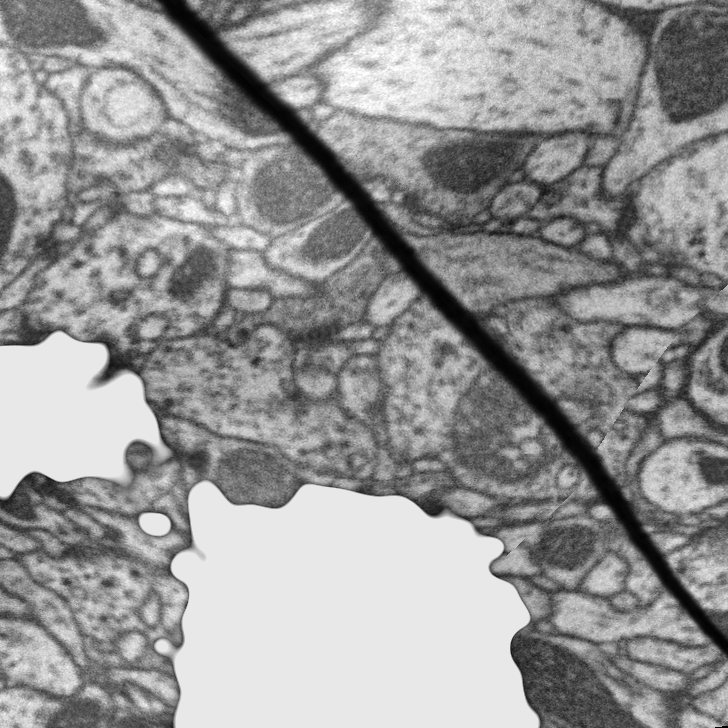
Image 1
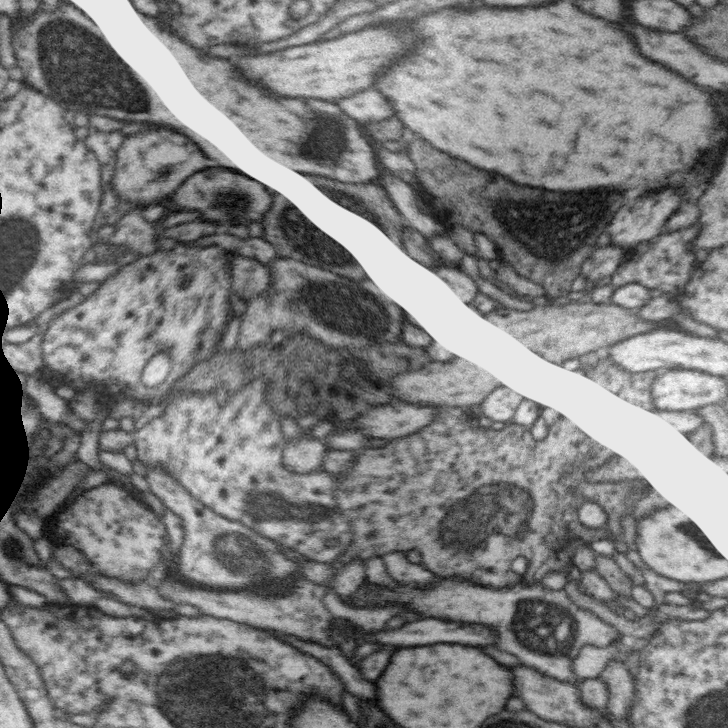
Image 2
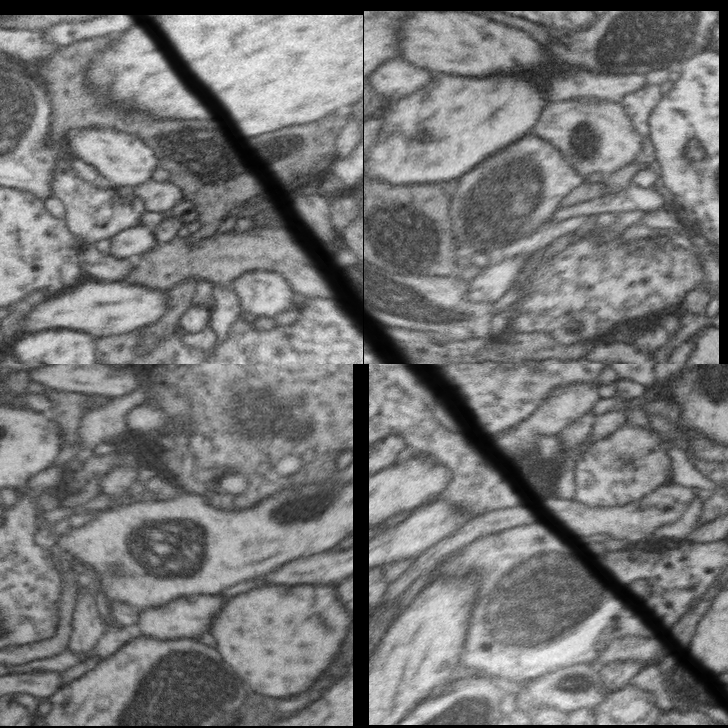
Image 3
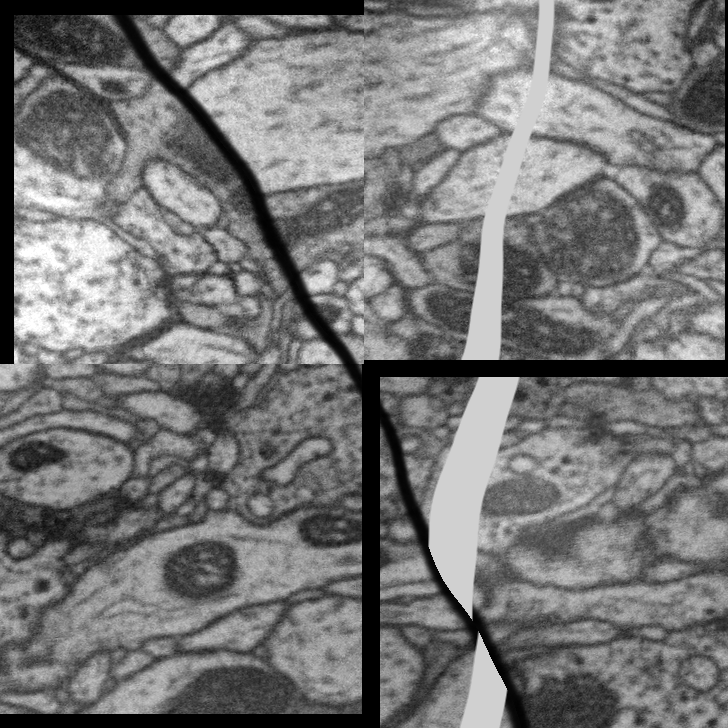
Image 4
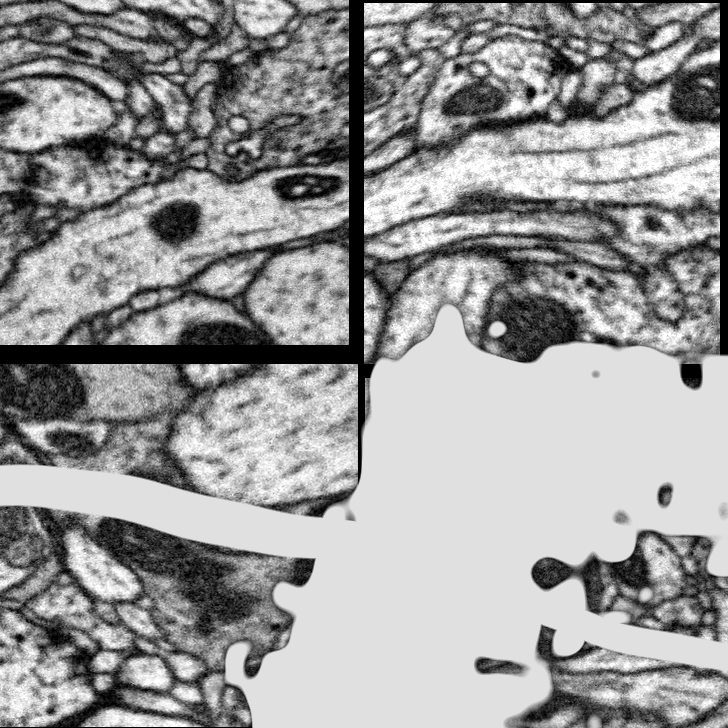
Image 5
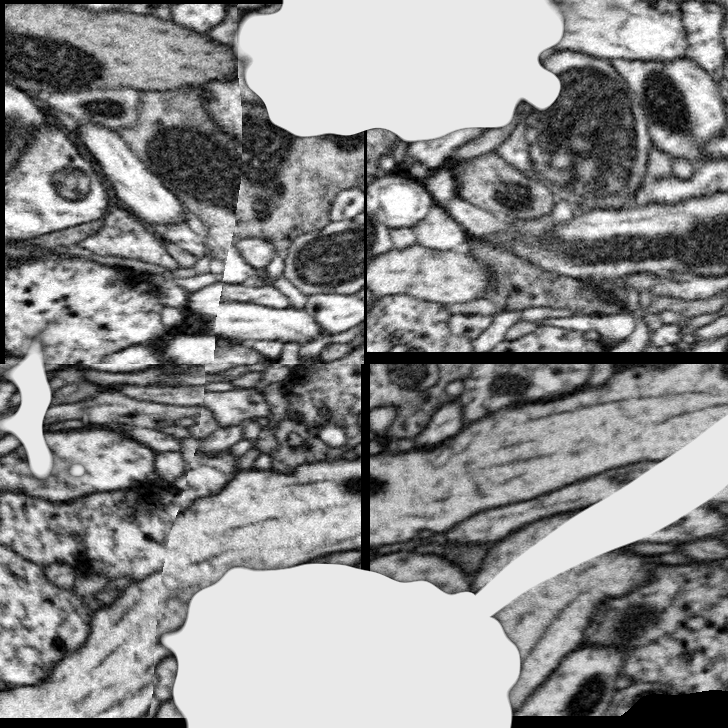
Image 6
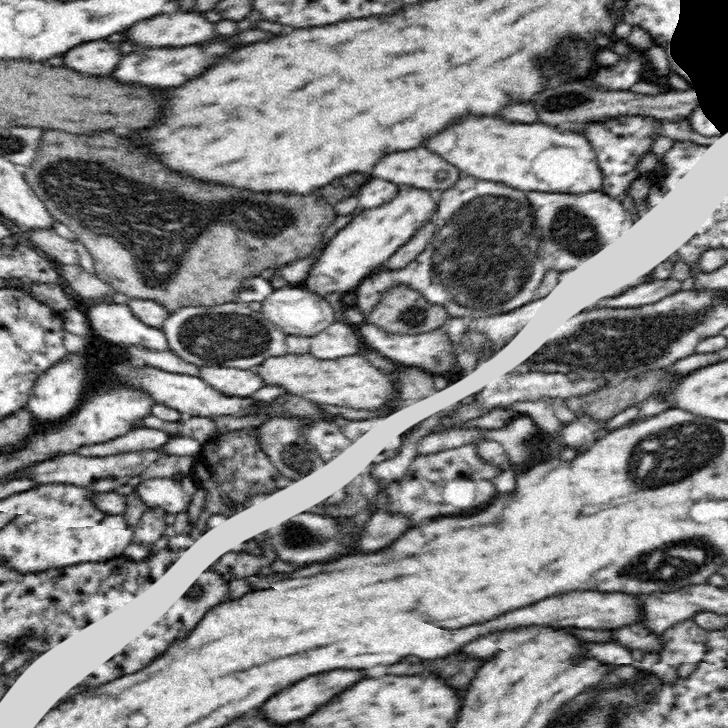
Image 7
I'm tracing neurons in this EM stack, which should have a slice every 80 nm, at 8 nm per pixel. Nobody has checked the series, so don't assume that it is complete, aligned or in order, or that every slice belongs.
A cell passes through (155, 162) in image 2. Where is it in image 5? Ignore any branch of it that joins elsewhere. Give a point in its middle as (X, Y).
(646, 570)

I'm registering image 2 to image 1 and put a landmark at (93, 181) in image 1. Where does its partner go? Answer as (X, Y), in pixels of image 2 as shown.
(122, 223)

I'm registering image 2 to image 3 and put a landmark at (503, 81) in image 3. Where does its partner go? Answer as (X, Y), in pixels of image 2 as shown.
(255, 104)

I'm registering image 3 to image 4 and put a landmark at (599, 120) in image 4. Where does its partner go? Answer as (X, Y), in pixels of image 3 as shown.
(526, 63)

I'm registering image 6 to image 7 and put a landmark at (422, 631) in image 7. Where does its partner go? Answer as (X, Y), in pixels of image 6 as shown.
(439, 508)

